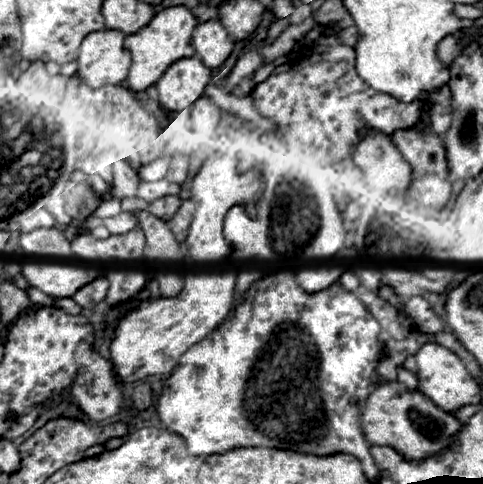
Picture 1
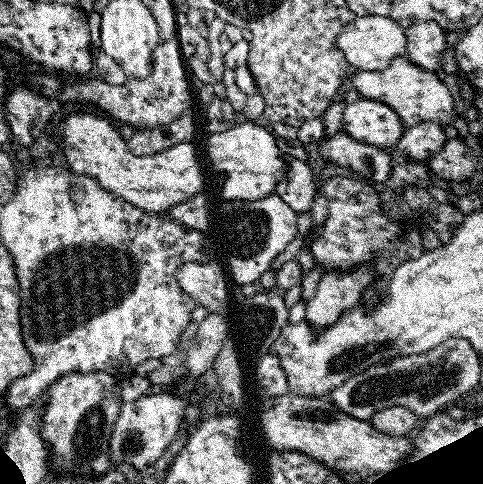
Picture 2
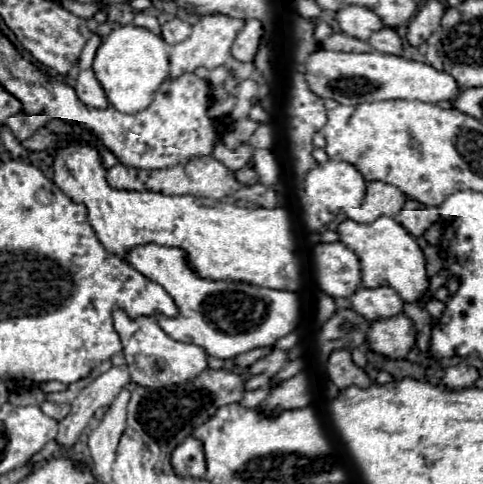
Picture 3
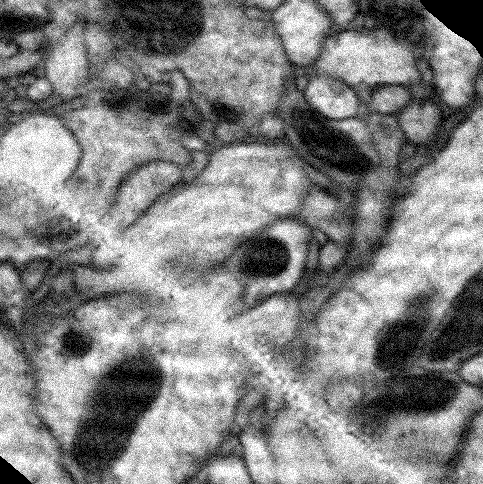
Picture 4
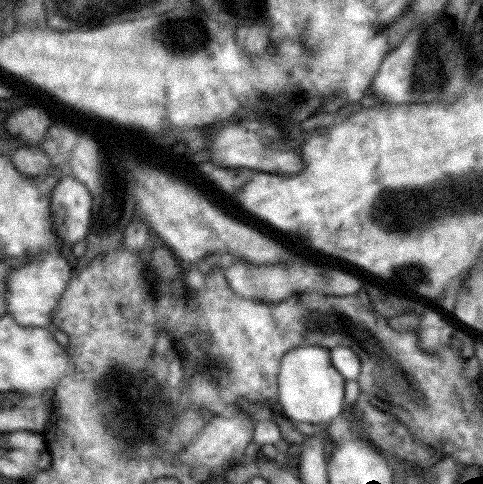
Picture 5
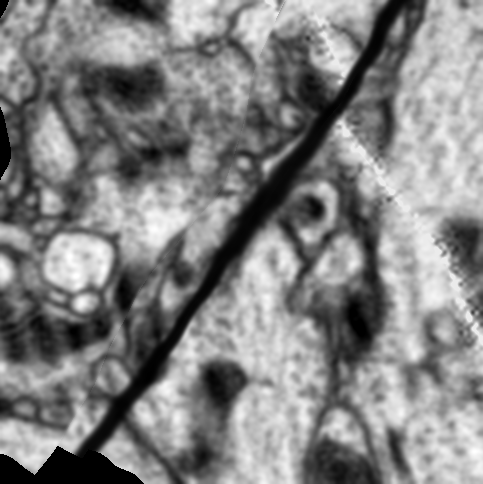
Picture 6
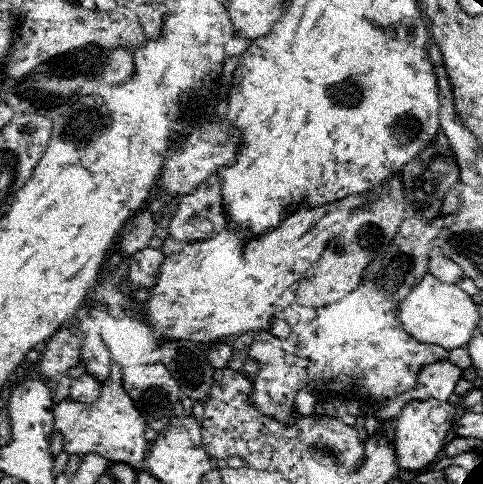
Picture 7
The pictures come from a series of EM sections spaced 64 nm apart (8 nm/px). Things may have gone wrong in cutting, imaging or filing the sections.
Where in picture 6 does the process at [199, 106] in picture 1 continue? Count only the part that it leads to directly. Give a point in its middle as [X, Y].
[290, 113]

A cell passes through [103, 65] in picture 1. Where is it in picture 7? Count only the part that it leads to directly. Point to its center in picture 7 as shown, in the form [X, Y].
[174, 456]

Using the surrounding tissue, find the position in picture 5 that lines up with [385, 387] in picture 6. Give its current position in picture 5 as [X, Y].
[335, 60]

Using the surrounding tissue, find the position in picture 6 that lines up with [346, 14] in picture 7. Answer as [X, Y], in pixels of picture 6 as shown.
[253, 458]

